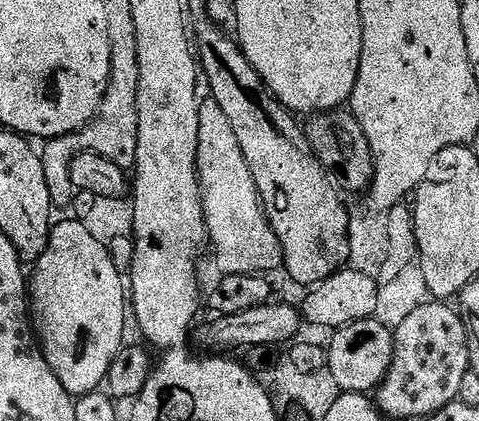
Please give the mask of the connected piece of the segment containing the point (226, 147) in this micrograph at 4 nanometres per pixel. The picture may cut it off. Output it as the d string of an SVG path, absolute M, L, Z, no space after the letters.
M211 100L201 101L198 116L198 172L208 225L208 241L216 249L216 266L221 275L264 274L282 262L280 241L264 212L260 193L240 151L238 136L226 120L226 112Z

